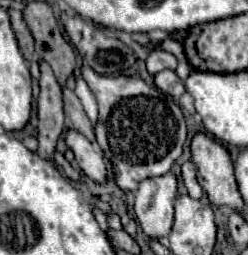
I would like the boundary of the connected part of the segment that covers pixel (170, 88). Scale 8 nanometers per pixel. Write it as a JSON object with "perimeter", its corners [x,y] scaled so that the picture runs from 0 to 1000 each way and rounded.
{"perimeter":[[[690,271],[641,278],[641,286],[625,294],[625,333],[633,333],[657,365],[673,365],[673,373],[690,373],[690,380],[706,380],[706,388],[722,388],[722,380],[746,365],[738,318],[730,318],[730,310],[714,302],[714,286],[690,278]]]}

